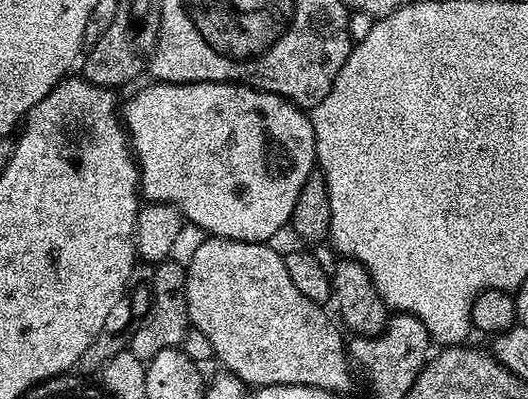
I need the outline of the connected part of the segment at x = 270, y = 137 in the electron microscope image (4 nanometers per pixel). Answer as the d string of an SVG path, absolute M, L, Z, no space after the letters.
M155 81L144 89L139 89L127 102L121 105L121 120L126 128L130 148L137 158L141 174L141 193L148 202L165 201L179 208L188 222L203 229L213 237L228 237L234 241L270 242L270 237L278 235L282 229L288 228L293 207L297 203L297 195L301 195L301 187L305 187L305 179L316 172L315 132L311 126L310 116L299 106L288 101L286 97L278 97L275 93L264 93L261 89L234 81L198 81L197 83L169 83Z

